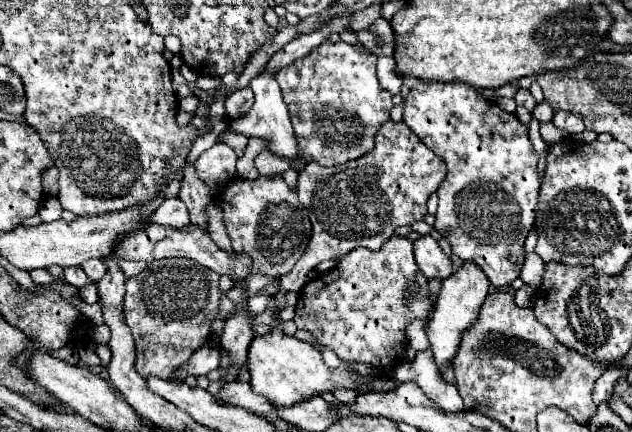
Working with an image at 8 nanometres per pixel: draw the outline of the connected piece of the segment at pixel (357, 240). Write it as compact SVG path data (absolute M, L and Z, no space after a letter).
M391 120L384 123L380 132L376 134L374 150L364 154L358 160L340 164L340 166L332 166L332 168L322 168L322 166L316 166L316 162L312 162L300 170L298 198L310 214L312 238L306 248L306 254L300 258L300 262L296 262L292 272L282 278L282 290L300 292L304 282L308 282L308 274L316 268L316 264L320 264L324 260L342 258L344 254L348 254L360 246L364 246L368 250L380 250L380 246L394 234L394 230L398 226L408 226L426 216L426 200L432 192L438 190L440 182L446 178L446 166L440 156L436 156L430 148L426 148L420 140L416 140L416 136L403 123L401 121L394 124Z

